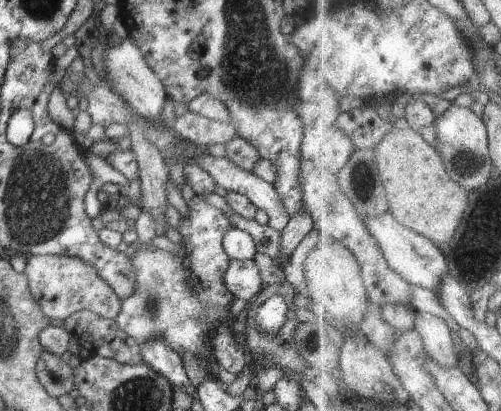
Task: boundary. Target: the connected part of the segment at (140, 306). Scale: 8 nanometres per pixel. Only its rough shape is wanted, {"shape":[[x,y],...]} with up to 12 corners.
{"shape":[[199,195],[180,247],[129,251],[118,327],[204,367],[230,315],[231,223]]}

